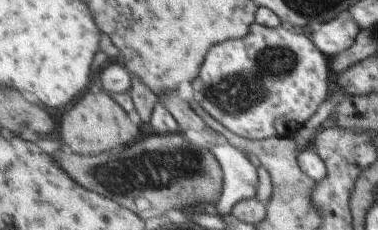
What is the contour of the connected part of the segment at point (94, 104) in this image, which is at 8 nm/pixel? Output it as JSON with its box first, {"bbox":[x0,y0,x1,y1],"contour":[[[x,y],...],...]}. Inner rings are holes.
{"bbox":[62,87,138,156],"contour":[[[94,87],[86,91],[70,107],[72,109],[68,113],[64,113],[62,135],[64,135],[64,141],[68,143],[68,146],[78,153],[95,156],[108,152],[112,147],[128,145],[138,135],[138,127],[128,119],[128,114],[106,91]]]}

